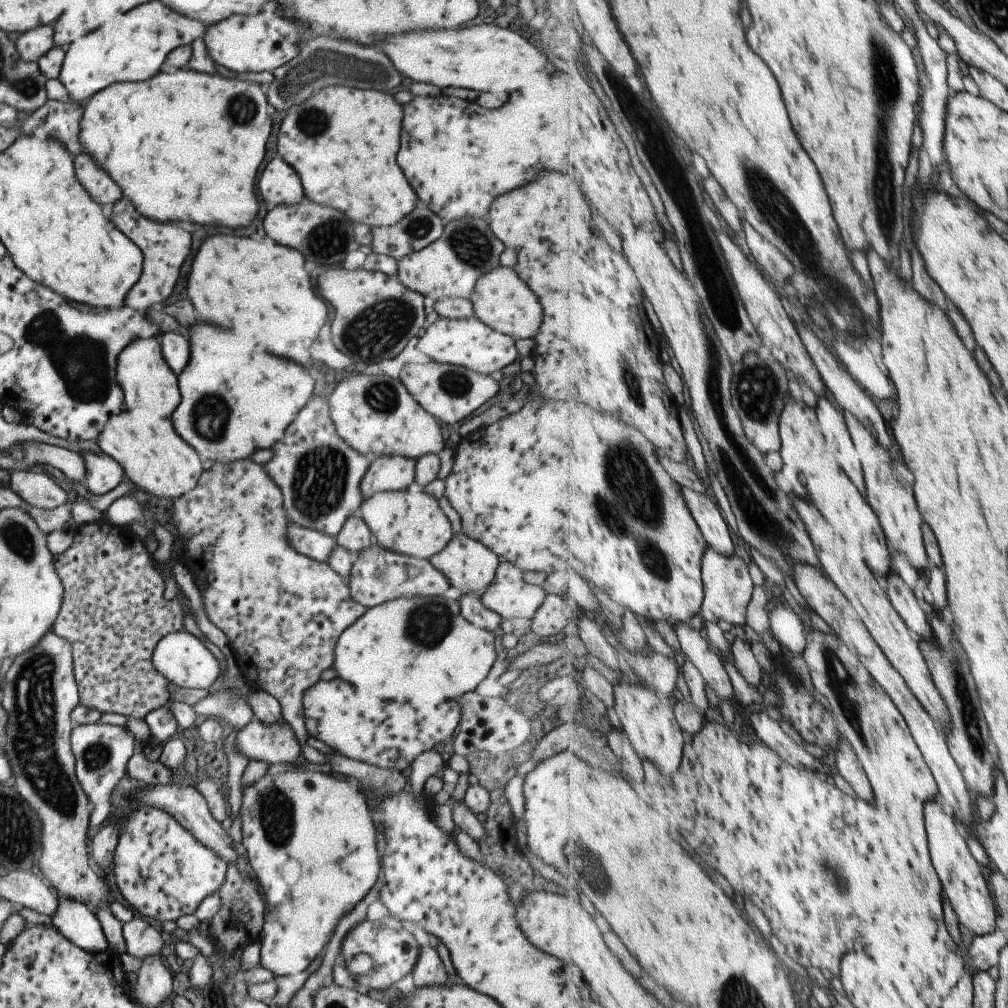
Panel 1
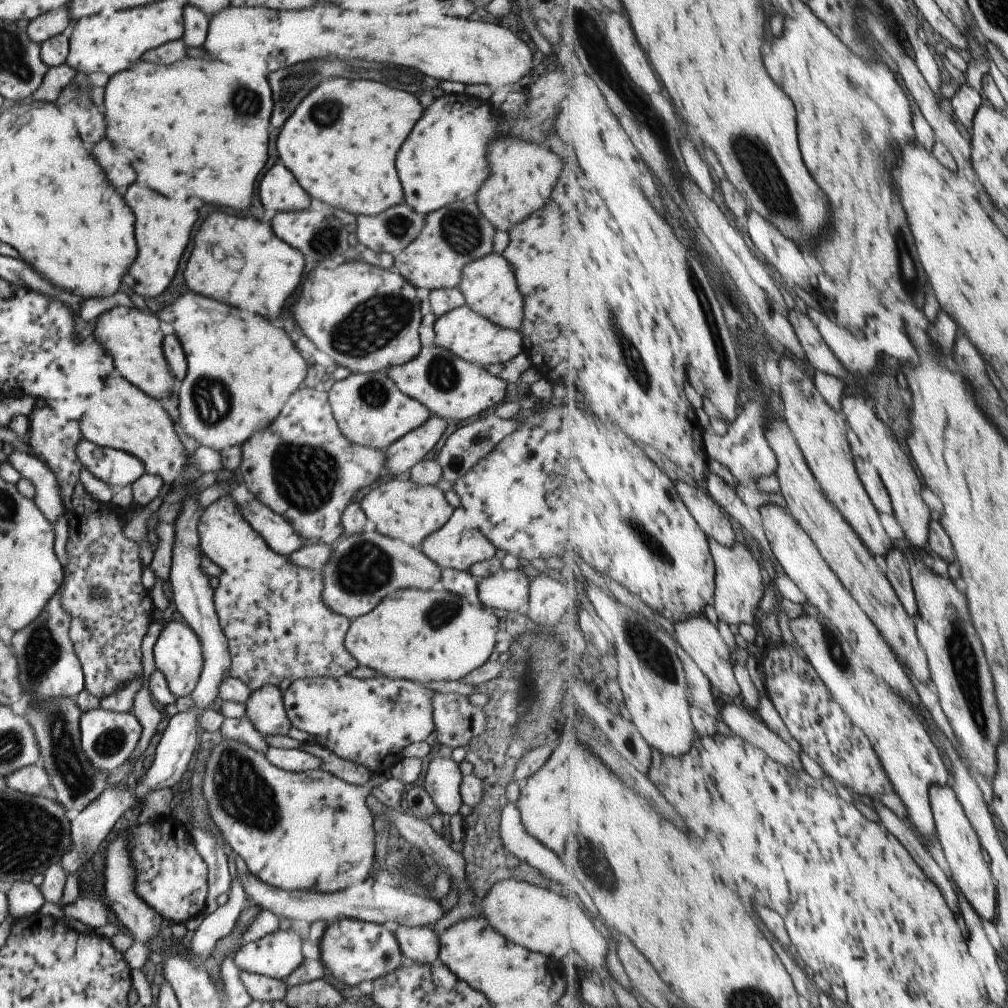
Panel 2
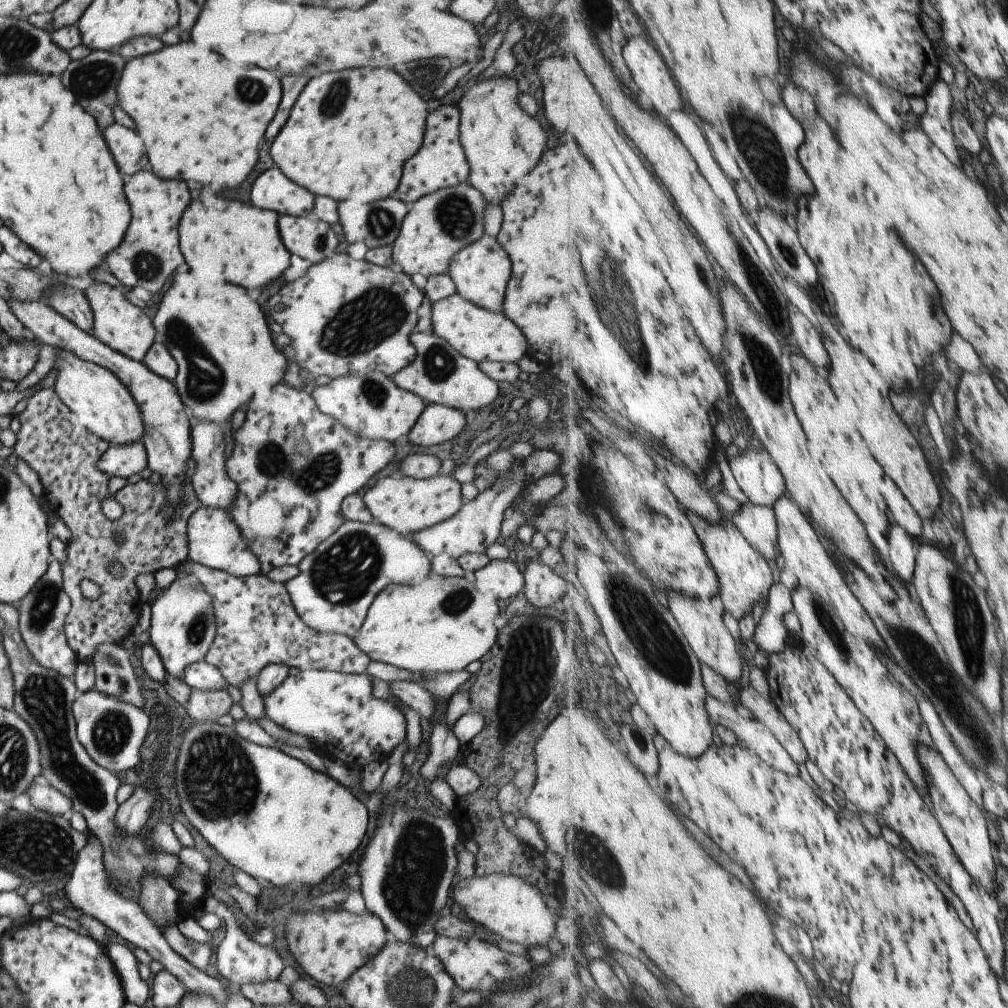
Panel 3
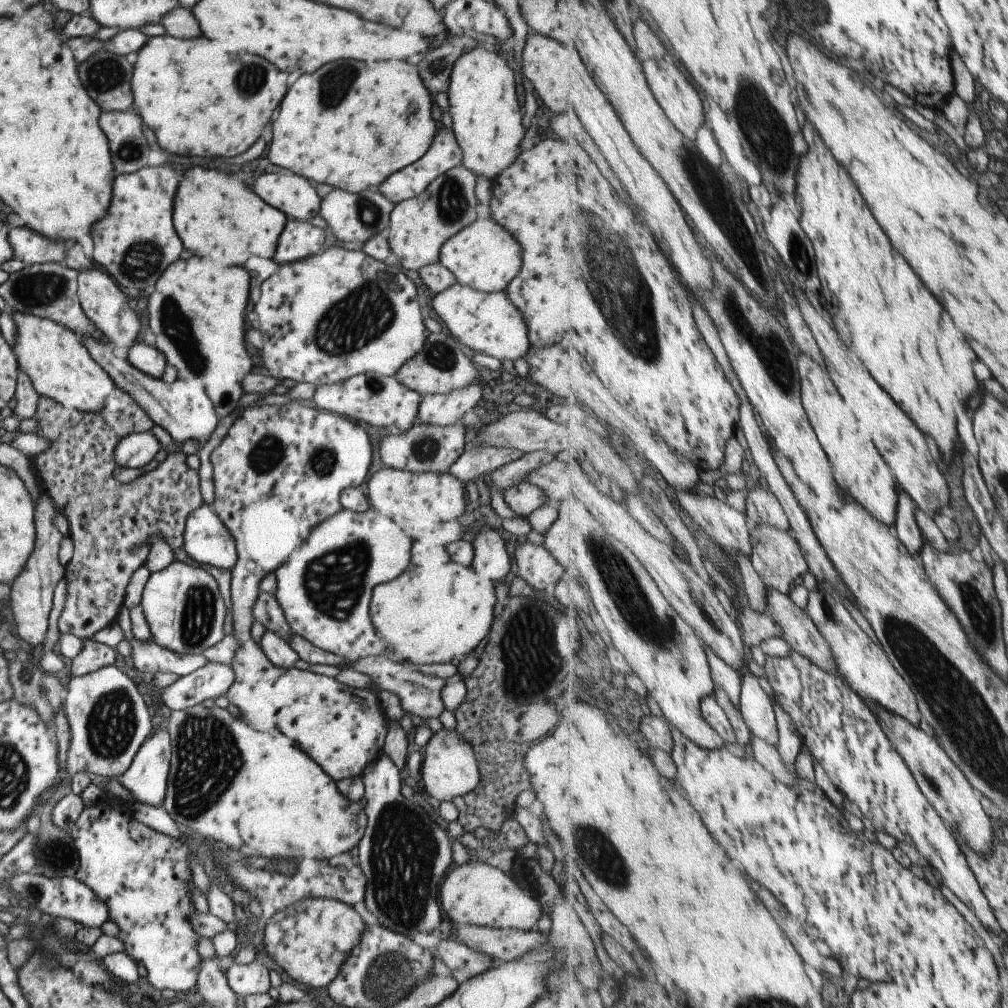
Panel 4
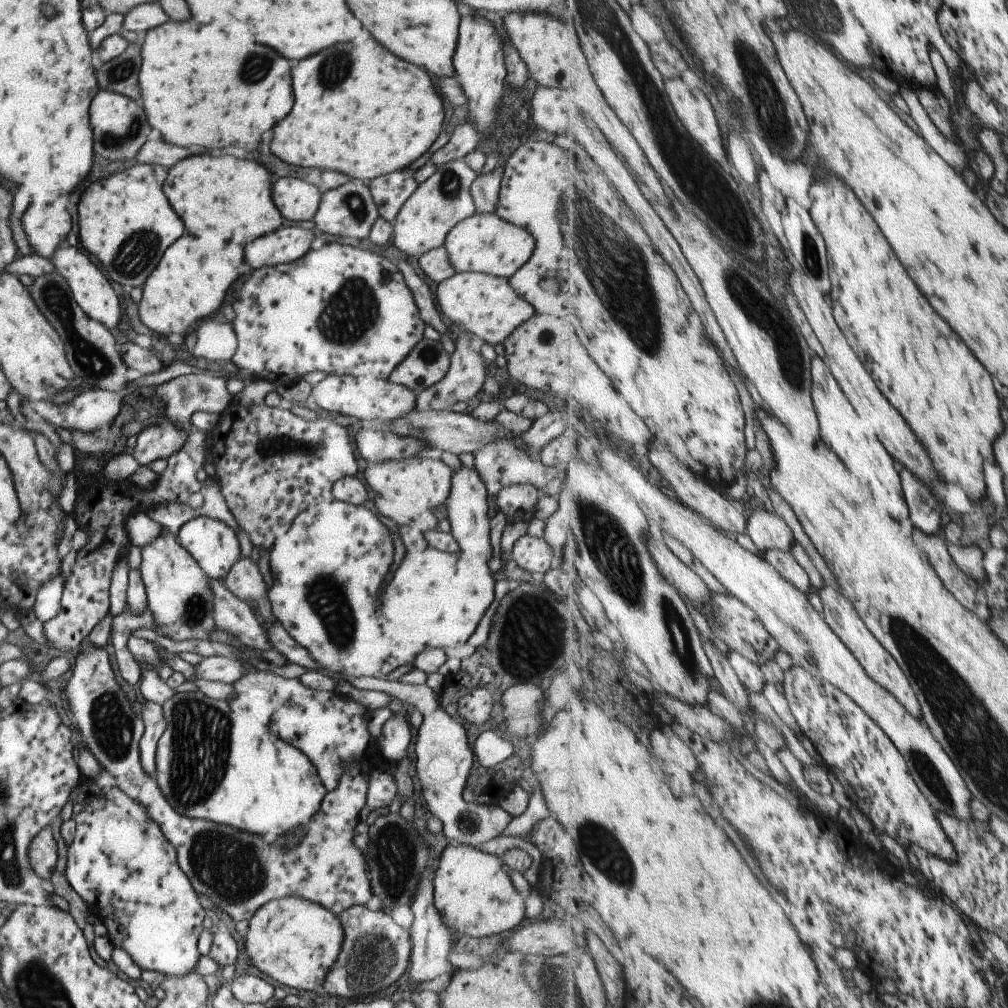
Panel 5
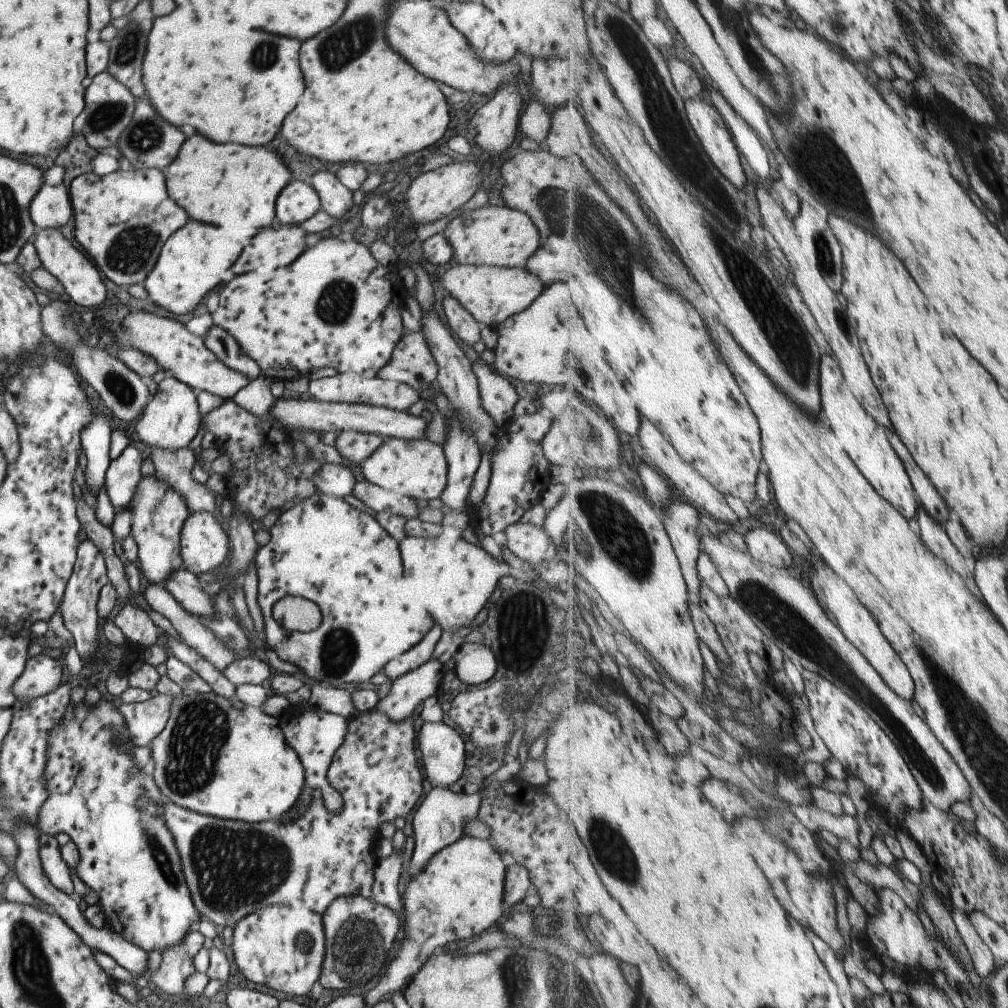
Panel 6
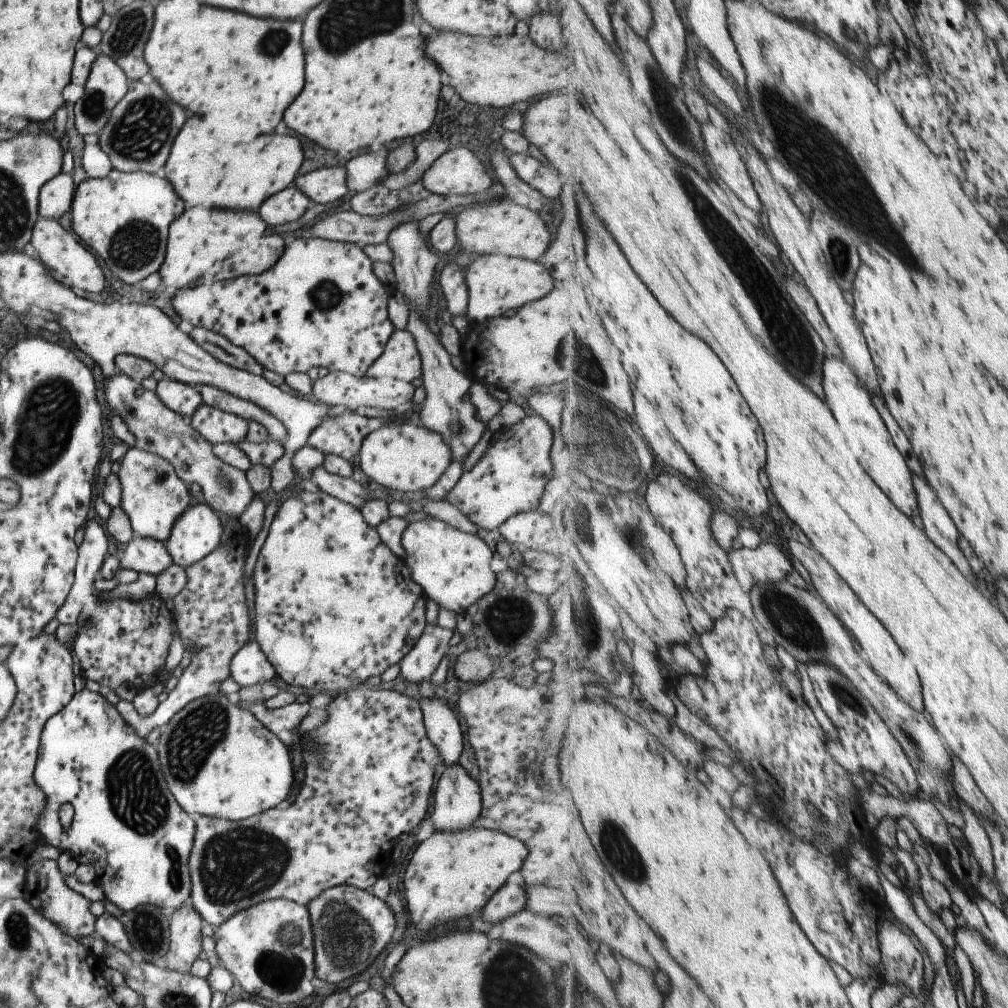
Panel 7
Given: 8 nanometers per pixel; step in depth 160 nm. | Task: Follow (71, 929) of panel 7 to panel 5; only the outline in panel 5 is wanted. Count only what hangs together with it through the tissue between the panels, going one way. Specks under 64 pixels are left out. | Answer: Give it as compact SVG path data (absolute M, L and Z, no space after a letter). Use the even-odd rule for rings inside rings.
M50 825L44 826L29 843L26 850L31 870L48 883L57 864L55 840L51 835Z

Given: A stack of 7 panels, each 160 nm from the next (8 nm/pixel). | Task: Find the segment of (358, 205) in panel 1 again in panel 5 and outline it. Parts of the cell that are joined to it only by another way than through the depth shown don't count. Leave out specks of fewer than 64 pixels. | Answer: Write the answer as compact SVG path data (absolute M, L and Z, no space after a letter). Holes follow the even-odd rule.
M363 36L363 40L355 38L345 44L333 44L299 60L291 70L291 84L295 102L289 114L271 130L271 152L287 164L334 170L368 182L405 166L407 169L414 167L442 130L443 104L433 90L431 78L423 70L389 54L373 42L371 36Z

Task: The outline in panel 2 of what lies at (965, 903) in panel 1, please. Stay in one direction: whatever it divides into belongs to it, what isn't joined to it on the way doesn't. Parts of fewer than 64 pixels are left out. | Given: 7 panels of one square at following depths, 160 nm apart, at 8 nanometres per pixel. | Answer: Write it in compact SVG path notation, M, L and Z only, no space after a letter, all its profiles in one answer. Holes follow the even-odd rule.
M951 784L933 785L931 787L931 801L936 820L936 832L955 886L972 902L973 908L976 908L984 920L994 922L998 916L996 880L992 873L992 866L989 866L989 862L983 854L980 836L965 812L964 804L961 804L960 798Z

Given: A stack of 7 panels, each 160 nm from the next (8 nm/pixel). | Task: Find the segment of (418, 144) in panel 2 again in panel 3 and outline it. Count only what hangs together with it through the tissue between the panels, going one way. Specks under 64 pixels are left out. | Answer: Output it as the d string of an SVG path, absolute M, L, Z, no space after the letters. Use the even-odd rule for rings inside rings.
M441 106L435 114L427 116L427 128L423 136L423 146L417 150L413 158L403 164L403 172L399 178L399 188L393 196L405 204L412 203L420 196L439 191L440 188L450 187L457 183L467 182L467 161L463 158L463 150L457 138L458 112L455 106Z

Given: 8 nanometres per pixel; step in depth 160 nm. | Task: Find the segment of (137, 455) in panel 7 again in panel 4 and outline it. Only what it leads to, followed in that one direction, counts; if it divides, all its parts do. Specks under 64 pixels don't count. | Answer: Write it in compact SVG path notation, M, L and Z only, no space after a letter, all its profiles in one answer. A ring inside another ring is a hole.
M175 559L165 568L150 572L141 592L140 605L151 639L167 650L180 655L201 655L206 648L222 639L221 625L225 618L225 610L228 609L225 608L213 577L198 565L193 566Z

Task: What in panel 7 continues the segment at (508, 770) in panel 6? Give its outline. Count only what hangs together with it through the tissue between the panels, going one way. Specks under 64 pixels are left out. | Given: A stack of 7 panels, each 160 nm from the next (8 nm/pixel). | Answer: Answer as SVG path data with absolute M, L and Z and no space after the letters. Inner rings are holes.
M457 762L448 764L436 776L433 795L433 812L427 821L431 822L433 831L462 831L473 826L479 814L480 788L477 781Z

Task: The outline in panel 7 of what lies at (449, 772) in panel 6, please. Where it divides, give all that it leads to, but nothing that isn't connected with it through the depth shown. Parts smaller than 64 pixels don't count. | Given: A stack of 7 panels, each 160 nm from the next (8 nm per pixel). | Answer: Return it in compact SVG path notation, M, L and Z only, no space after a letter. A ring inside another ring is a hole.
M417 697L426 735L440 752L445 768L458 762L461 752L461 738L458 718L445 699Z

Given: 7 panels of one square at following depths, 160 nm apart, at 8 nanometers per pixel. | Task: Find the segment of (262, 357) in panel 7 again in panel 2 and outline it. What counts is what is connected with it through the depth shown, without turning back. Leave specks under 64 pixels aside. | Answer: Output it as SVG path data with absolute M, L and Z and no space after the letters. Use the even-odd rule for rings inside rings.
M348 260L343 261L341 264L335 265L329 269L313 269L308 273L309 276L305 276L301 280L301 290L299 290L299 296L297 300L289 306L289 312L293 316L293 320L297 322L299 330L303 330L303 336L319 350L319 352L325 352L327 356L331 356L335 360L336 366L341 368L347 368L351 373L375 373L377 371L385 372L388 368L402 365L403 363L413 360L422 345L418 339L418 328L420 325L420 301L415 295L415 287L407 282L399 273L390 272L389 269L382 269L363 261Z

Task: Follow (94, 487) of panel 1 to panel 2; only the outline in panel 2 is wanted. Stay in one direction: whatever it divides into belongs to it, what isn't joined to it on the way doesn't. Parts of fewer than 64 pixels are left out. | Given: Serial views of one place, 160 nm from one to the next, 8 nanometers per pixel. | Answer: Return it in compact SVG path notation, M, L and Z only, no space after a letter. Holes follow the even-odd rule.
M83 438L77 443L75 452L83 468L95 478L116 488L131 485L144 473L143 462L132 454L101 448Z

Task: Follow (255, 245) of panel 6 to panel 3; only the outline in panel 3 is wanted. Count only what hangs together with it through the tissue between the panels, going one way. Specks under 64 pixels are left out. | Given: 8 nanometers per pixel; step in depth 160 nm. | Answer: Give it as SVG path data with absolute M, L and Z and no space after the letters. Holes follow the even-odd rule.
M278 215L277 228L280 241L290 255L299 256L313 264L335 254L336 235L326 222L312 215Z

